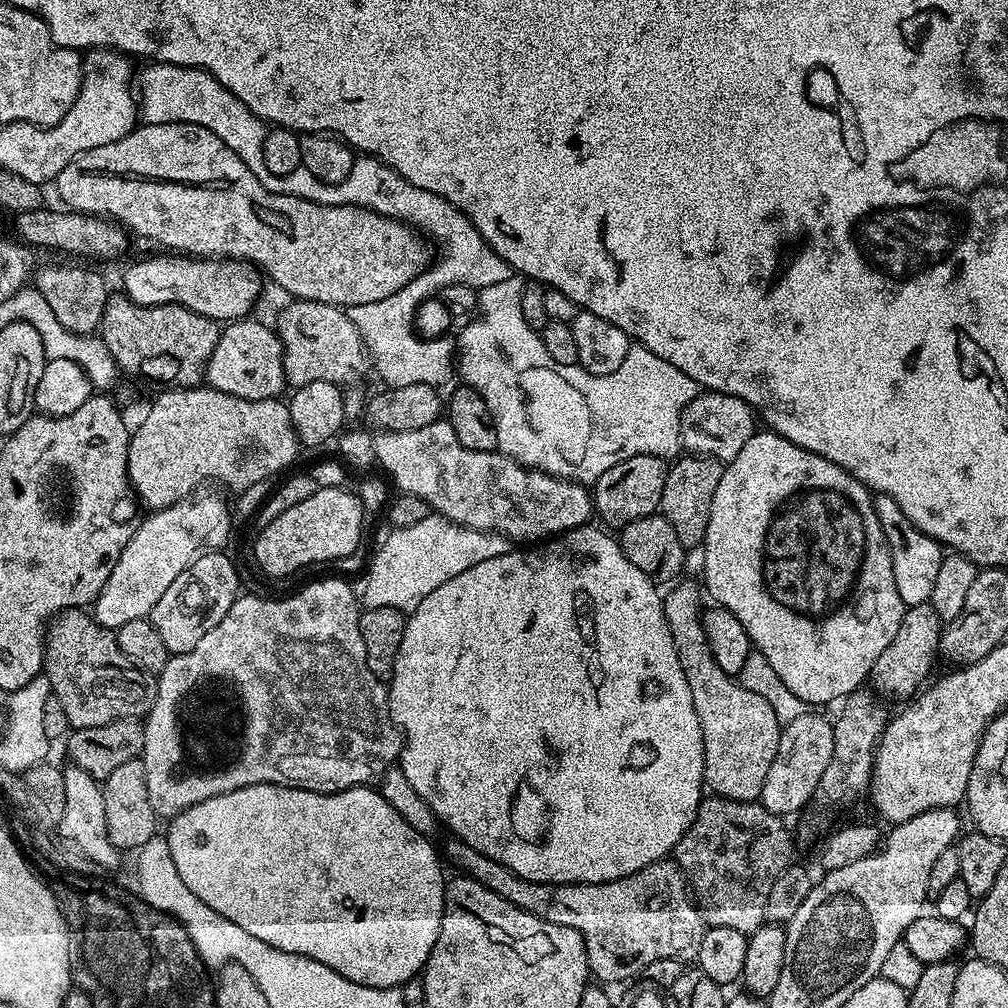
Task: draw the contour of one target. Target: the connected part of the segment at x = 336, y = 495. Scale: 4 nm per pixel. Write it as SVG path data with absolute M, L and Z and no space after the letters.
M319 488L310 498L292 506L262 528L254 544L254 558L261 570L276 578L288 576L308 564L338 562L359 547L366 510L357 493L343 488Z

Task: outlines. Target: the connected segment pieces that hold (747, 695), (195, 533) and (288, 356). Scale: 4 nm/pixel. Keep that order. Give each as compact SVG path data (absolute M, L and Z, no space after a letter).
M670 618L670 634L674 638L674 650L678 650L678 662L682 666L682 674L686 674L686 682L690 686L690 694L694 698L694 710L698 710L698 722L702 726L704 739L704 782L709 793L724 796L728 800L759 801L762 782L766 782L766 773L770 771L770 762L774 762L774 754L778 754L778 742L782 725L778 714L770 707L766 698L754 694L754 690L746 690L739 679L730 677L718 666L708 649L704 639L702 618Z
M200 494L186 500L180 500L168 508L158 510L160 518L160 538L146 536L140 538L138 531L133 531L130 546L125 546L118 558L118 568L114 568L114 576L110 576L110 584L106 584L106 592L101 592L102 600L94 601L94 610L102 610L104 618L94 618L101 627L109 630L120 628L120 622L130 622L130 618L142 620L151 617L152 608L166 594L170 582L182 574L191 564L209 550L220 550L230 540L234 532L234 516L231 511L226 514L226 530L220 524L208 522L208 514L212 514L210 506L202 506L198 510Z
M293 299L292 304L288 304L280 312L280 321L274 324L275 331L278 333L281 342L284 343L284 377L287 383L291 385L293 389L306 386L310 382L330 382L331 384L339 384L341 386L347 386L352 384L355 380L360 380L364 376L364 371L369 371L370 357L365 349L364 340L360 337L360 331L358 326L354 326L354 322L350 322L347 311L343 308L337 308L335 304L323 304L322 302L310 302L309 300L297 300Z

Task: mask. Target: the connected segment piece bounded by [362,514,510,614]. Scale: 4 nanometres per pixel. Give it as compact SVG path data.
M430 514L422 518L422 522L414 522L414 526L405 528L392 528L389 536L380 544L380 549L366 564L368 577L364 580L364 596L362 592L362 604L364 608L397 608L398 611L410 614L415 610L426 594L434 594L442 582L450 582L454 574L462 574L462 570L470 570L470 566L478 566L478 562L486 562L486 558L498 558L510 550L510 541L506 536L499 536L497 532L483 532L456 524L445 516Z

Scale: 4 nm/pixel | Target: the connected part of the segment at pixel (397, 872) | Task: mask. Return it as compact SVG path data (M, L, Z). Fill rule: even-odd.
M281 784L246 786L242 790L230 790L230 794L206 798L206 802L198 802L171 817L167 824L166 835L170 846L170 858L174 866L178 866L182 882L186 882L186 886L190 886L190 890L194 890L194 894L198 894L198 898L202 898L202 902L210 906L210 910L218 910L222 918L230 918L234 926L242 926L246 934L254 934L254 938L266 942L266 946L286 950L286 954L302 954L306 958L314 958L314 962L330 966L330 970L342 974L342 978L350 978L350 982L358 982L362 986L371 988L400 988L408 980L419 977L424 971L424 964L438 938L444 912L444 902L438 902L432 896L426 896L424 904L430 904L428 908L418 906L422 904L424 898L420 898L420 902L416 900L416 870L422 872L420 864L426 864L424 846L429 837L414 830L410 823L390 806L390 802L380 796L375 787L361 786L347 788L341 792L315 792L301 788L287 788Z

